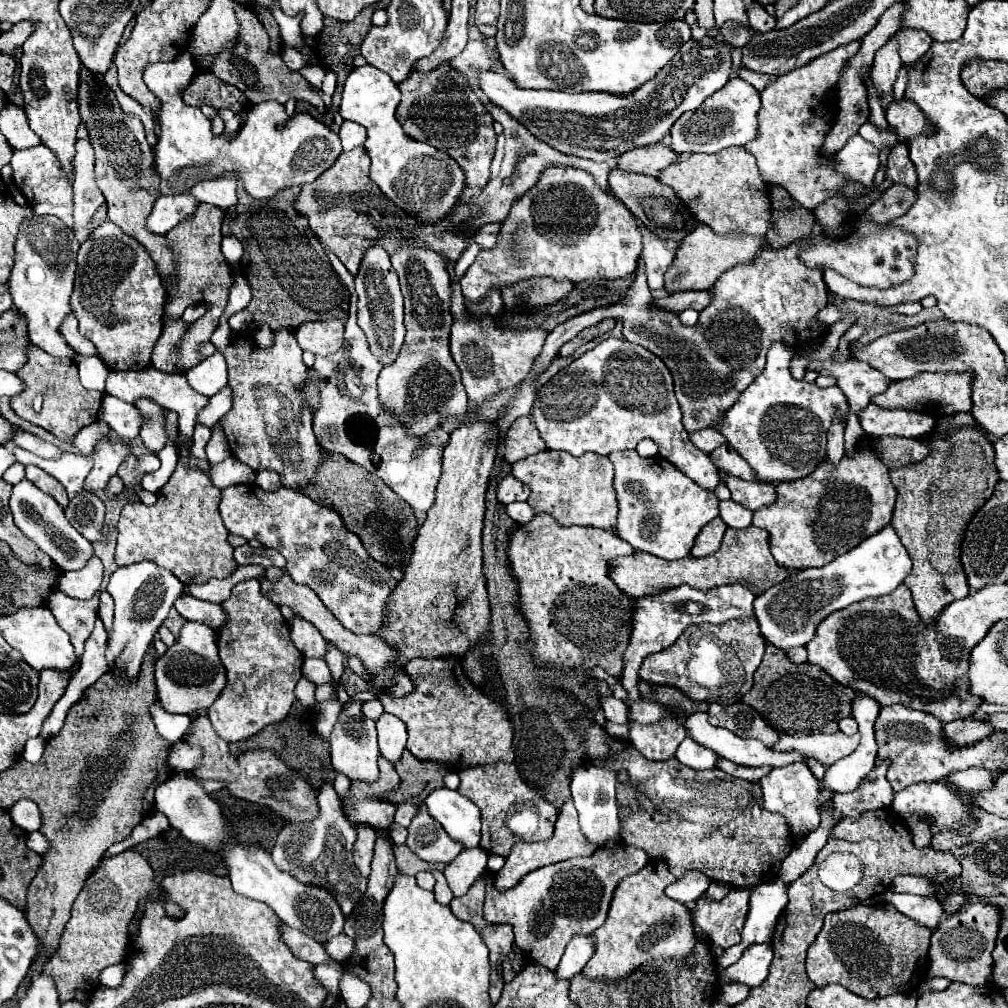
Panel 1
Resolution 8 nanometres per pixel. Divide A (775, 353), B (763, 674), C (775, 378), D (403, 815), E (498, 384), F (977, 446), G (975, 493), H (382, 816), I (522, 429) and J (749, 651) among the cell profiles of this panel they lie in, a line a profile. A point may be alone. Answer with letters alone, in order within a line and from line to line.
A C
B
D
E
F G
H
I
J

